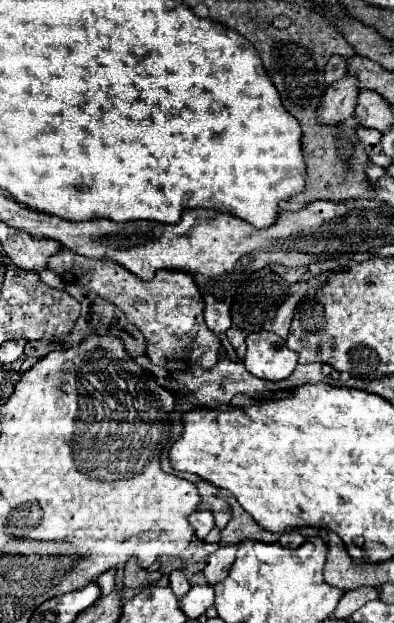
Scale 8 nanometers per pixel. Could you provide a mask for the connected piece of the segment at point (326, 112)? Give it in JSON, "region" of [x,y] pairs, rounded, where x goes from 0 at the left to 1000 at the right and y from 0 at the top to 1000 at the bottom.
{"region":[[[873,120],[873,127],[843,133],[827,143],[827,149],[817,156],[817,169],[807,175],[812,197],[853,201],[853,197],[873,197],[883,188],[893,188],[898,175],[904,175],[909,149],[914,149],[914,140],[909,140],[898,120]]]}

